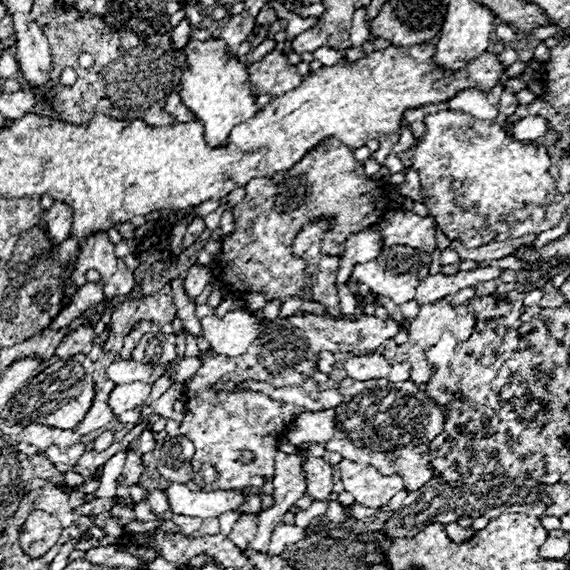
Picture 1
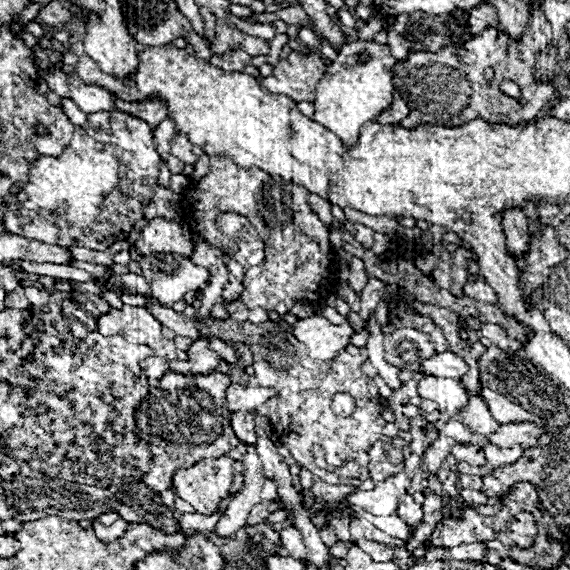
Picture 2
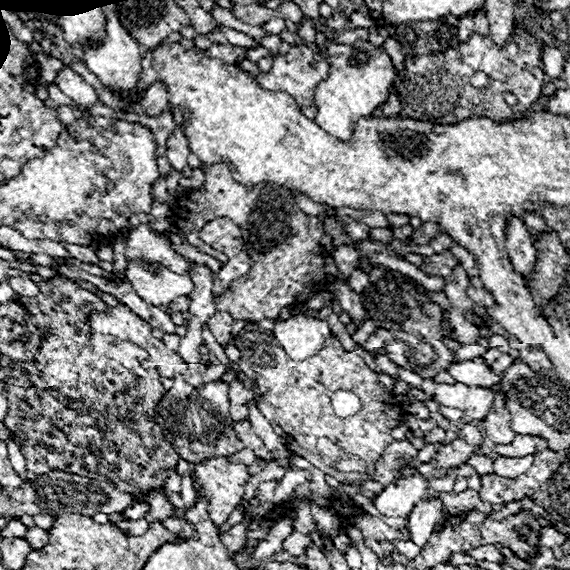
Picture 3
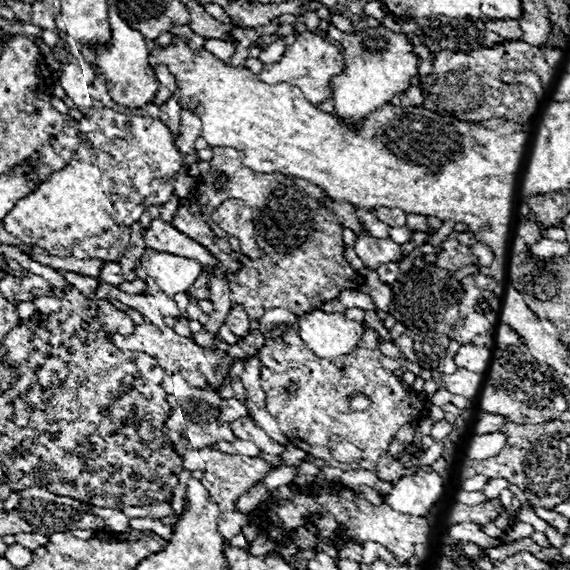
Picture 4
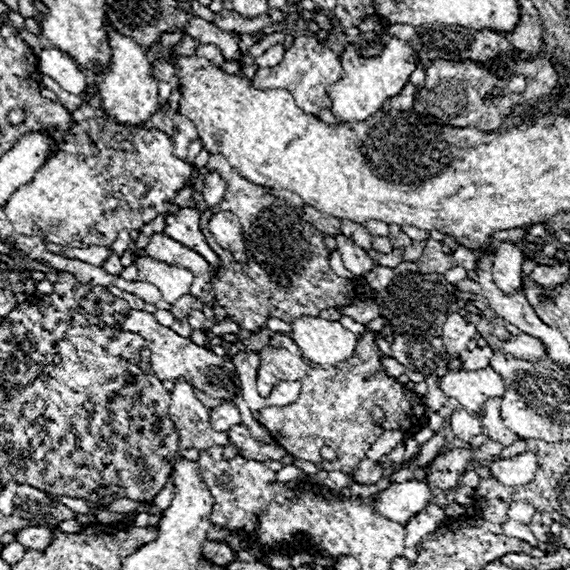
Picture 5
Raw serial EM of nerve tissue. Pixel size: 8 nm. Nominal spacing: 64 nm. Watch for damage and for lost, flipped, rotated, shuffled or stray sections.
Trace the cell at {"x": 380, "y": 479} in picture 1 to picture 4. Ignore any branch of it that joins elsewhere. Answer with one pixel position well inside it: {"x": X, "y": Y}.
{"x": 231, "y": 476}

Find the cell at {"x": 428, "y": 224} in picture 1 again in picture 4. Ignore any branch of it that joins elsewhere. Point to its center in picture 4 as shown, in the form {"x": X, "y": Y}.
{"x": 162, "y": 237}

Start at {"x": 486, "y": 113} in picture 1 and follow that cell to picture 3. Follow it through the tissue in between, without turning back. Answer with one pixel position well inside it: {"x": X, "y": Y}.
{"x": 71, "y": 85}

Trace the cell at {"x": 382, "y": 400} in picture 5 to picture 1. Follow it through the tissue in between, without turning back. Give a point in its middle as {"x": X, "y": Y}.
{"x": 216, "y": 424}

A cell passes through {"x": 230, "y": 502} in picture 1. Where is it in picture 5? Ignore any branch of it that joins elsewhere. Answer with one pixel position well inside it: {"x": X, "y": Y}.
{"x": 402, "y": 500}

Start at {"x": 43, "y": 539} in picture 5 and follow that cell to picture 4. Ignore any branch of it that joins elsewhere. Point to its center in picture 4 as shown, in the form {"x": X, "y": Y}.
{"x": 30, "y": 541}

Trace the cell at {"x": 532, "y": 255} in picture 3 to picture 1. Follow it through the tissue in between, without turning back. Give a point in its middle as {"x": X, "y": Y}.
{"x": 58, "y": 221}

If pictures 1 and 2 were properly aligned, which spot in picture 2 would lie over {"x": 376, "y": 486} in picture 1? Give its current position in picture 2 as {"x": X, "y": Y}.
{"x": 196, "y": 485}

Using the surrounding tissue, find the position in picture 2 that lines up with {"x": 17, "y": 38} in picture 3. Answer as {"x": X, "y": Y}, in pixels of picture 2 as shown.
{"x": 20, "y": 31}

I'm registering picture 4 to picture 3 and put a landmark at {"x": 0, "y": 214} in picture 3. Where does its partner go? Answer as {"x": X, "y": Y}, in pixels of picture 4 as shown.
{"x": 25, "y": 232}

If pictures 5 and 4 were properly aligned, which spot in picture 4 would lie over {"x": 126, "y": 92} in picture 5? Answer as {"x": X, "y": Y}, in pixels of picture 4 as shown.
{"x": 129, "y": 84}

